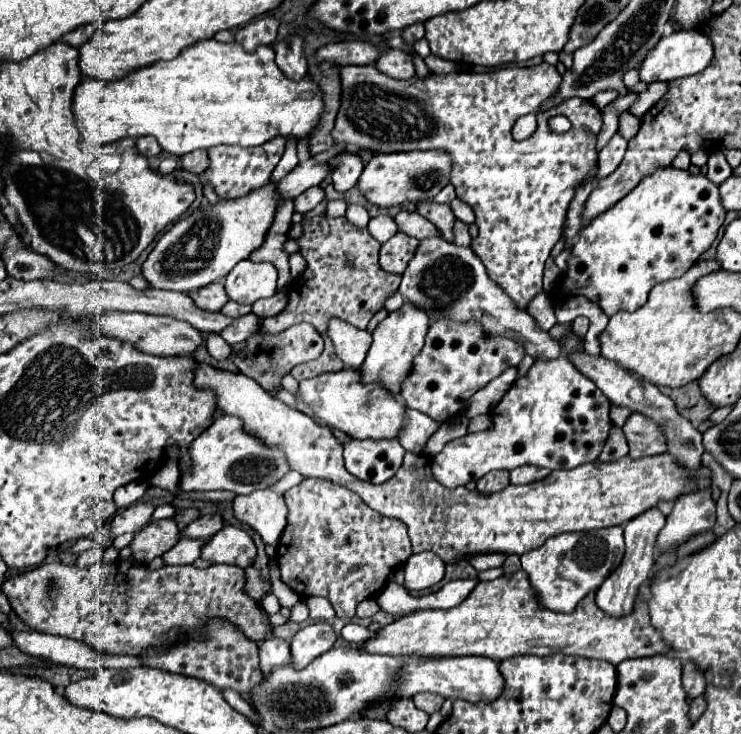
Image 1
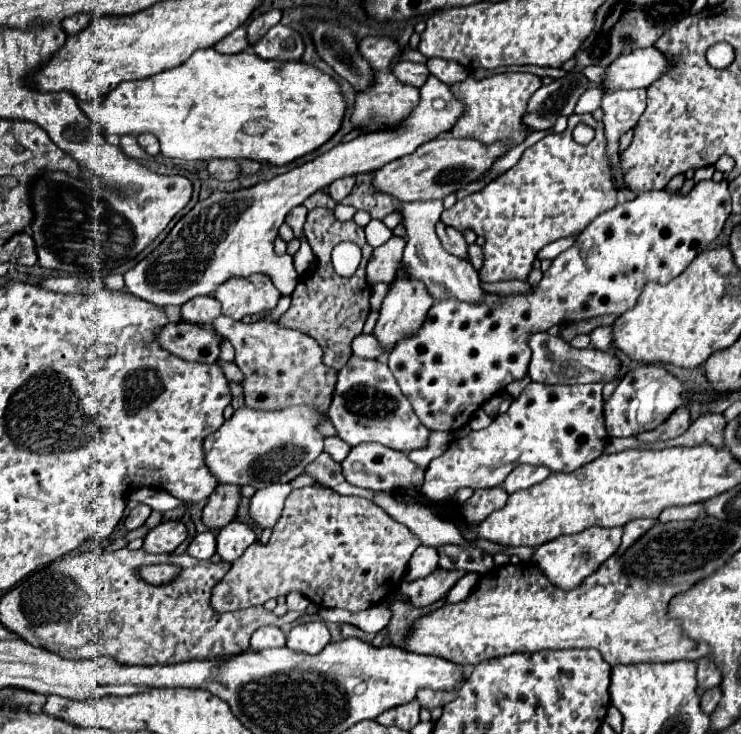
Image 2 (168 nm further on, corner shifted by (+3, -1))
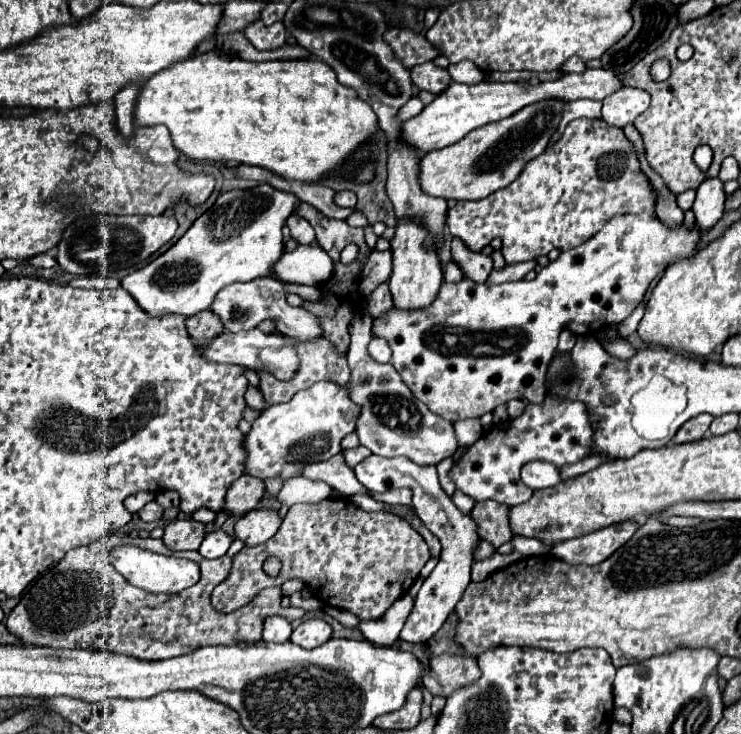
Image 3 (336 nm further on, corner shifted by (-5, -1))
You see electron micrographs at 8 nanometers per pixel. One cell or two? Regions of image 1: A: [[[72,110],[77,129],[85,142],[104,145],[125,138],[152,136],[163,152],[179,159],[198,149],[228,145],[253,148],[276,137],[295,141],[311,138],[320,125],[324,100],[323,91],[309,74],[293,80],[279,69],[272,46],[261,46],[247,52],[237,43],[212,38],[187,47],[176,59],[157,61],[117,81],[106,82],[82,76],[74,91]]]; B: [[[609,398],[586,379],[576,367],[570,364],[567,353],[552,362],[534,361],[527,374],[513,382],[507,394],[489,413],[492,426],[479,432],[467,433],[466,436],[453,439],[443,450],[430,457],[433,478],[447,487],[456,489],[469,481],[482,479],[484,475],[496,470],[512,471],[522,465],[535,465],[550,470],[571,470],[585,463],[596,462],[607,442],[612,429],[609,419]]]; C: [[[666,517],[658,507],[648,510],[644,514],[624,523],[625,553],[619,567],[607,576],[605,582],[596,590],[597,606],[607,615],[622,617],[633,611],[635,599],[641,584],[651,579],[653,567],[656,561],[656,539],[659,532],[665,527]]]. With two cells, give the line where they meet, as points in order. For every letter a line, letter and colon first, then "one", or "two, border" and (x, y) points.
A: one
B: one
C: one

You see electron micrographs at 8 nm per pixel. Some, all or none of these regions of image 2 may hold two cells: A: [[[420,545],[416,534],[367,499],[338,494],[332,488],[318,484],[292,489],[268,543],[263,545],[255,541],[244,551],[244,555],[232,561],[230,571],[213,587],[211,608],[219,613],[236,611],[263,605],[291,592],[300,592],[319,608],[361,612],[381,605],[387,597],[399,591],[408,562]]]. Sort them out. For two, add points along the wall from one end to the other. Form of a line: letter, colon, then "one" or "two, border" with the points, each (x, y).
A: one

